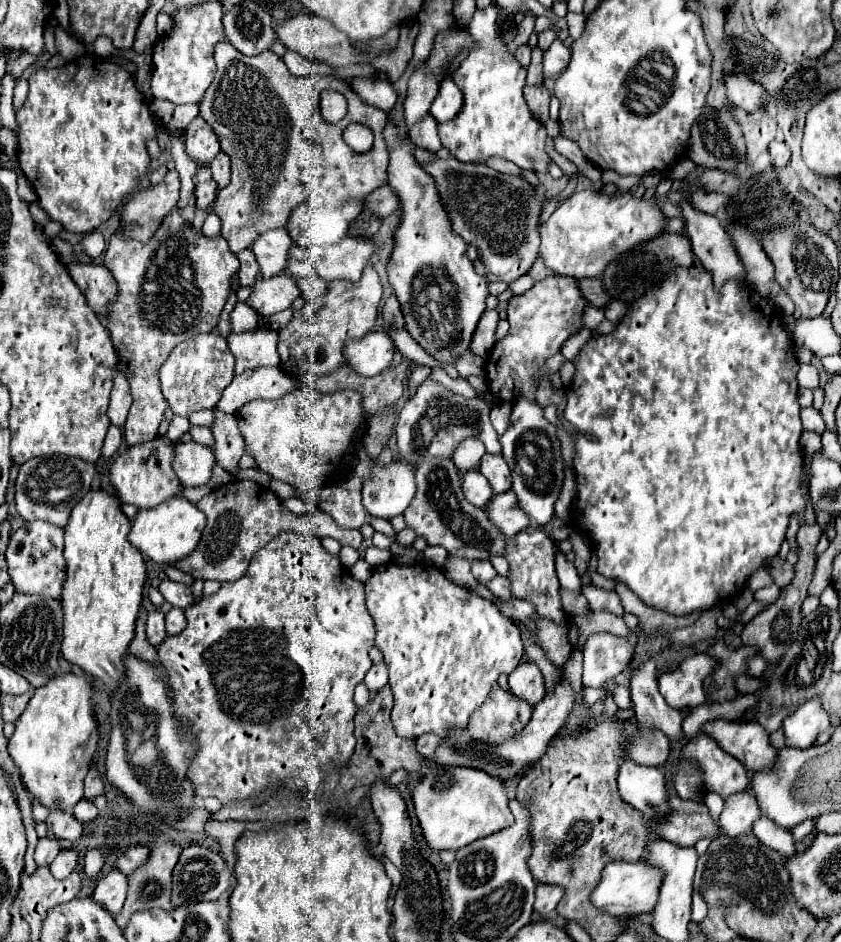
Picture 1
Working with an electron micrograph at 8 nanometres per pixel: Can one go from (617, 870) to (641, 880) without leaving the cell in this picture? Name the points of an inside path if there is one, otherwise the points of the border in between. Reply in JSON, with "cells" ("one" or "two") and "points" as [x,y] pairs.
{"cells":"one","points":[[639,876]]}

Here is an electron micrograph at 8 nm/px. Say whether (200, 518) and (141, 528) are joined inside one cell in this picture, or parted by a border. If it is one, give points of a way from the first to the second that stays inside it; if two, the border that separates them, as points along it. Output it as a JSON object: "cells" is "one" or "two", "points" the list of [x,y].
{"cells":"one","points":[[147,534]]}

